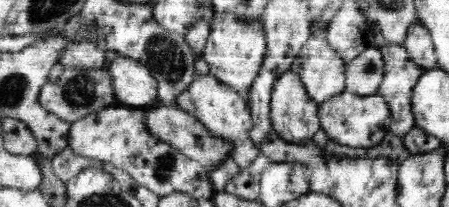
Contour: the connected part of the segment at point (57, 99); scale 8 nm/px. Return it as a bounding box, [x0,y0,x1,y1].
[37,52,118,123]

